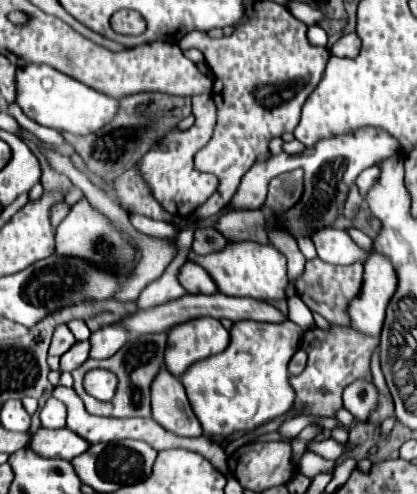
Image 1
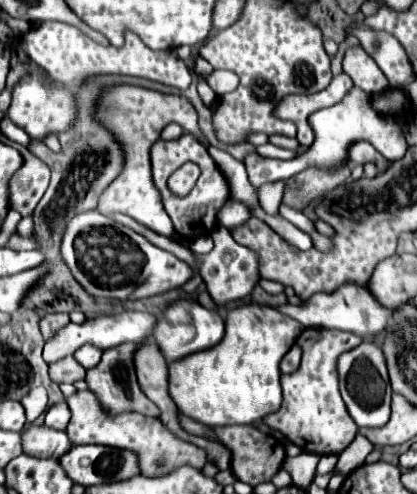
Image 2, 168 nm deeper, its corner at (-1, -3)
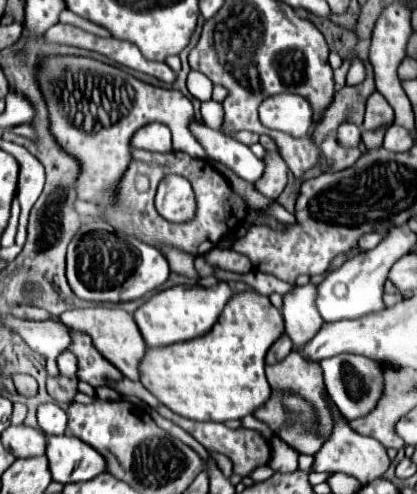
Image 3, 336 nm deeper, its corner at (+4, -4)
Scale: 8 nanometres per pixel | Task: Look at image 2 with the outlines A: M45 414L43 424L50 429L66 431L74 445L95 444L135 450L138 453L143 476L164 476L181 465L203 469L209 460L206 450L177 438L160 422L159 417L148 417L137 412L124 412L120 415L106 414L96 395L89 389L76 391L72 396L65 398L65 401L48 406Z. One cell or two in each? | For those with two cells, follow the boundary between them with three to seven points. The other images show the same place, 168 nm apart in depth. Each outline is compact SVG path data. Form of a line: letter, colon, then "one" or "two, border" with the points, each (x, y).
A: two, border (65, 400), (70, 413), (65, 430)

